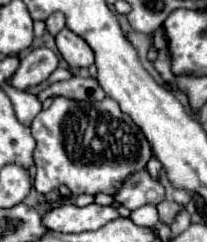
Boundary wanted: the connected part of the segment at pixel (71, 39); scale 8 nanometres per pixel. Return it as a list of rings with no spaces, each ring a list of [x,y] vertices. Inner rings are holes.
[[[64,27],[54,37],[54,41],[56,41],[56,47],[58,47],[60,55],[66,59],[66,63],[70,67],[90,67],[94,63],[92,49],[86,45],[86,41],[82,41],[82,37],[72,33],[70,29]]]

